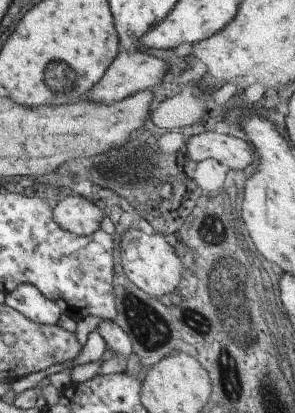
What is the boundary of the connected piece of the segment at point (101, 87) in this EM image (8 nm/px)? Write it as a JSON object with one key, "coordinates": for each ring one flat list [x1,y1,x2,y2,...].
{"coordinates":[[142,48,132,54,121,52,90,94,96,102,122,102,139,92,148,91,150,86,160,86,168,74,168,68,168,62,144,54]]}

